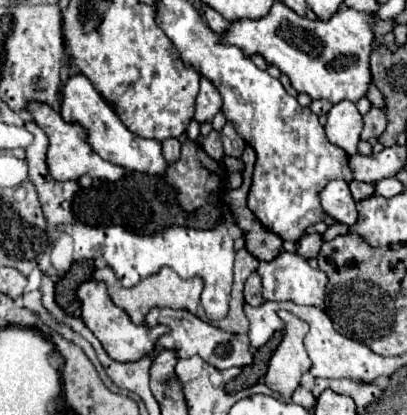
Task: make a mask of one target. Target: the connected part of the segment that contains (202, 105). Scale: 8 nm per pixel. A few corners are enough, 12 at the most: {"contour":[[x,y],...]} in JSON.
{"contour":[[200,80],[194,120],[212,122],[222,108],[218,90]]}

